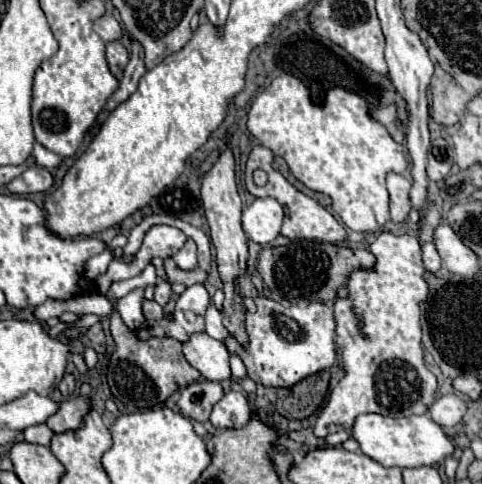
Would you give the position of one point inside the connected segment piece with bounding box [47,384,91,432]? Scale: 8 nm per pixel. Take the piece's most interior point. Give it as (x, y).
(71, 412)

